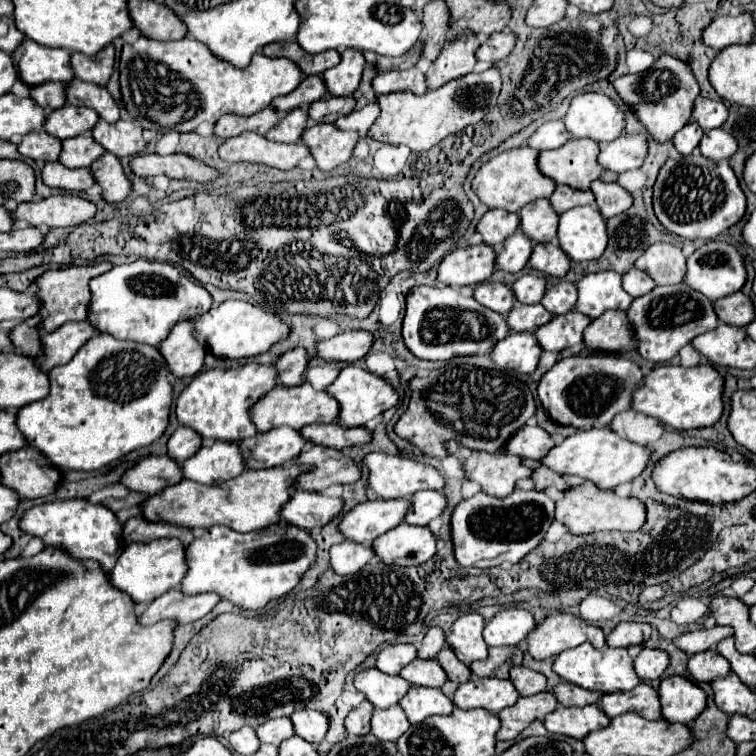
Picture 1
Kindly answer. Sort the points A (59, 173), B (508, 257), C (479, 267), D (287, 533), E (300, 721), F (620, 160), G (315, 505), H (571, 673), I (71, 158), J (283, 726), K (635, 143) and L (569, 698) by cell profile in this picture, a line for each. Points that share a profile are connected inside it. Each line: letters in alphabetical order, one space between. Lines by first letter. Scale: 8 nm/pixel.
A
B
C
D
E
F K
G
H
I
J
L

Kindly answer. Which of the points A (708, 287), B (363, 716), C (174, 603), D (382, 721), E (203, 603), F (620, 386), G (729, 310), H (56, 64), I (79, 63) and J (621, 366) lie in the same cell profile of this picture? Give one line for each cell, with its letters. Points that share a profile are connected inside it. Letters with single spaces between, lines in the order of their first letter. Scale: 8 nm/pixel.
A
B
C E
D
F J
G
H
I

